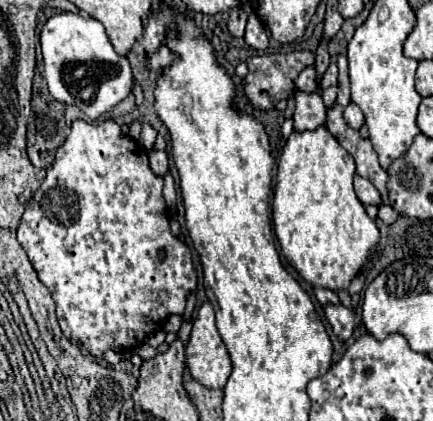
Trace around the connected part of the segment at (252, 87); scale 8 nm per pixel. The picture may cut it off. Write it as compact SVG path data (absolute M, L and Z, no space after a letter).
M296 50L296 52L290 53L264 54L264 56L248 58L246 64L250 68L248 76L244 78L244 90L246 90L248 100L262 110L270 110L280 100L288 100L288 96L294 94L294 80L304 68L314 66L314 52L312 50Z

